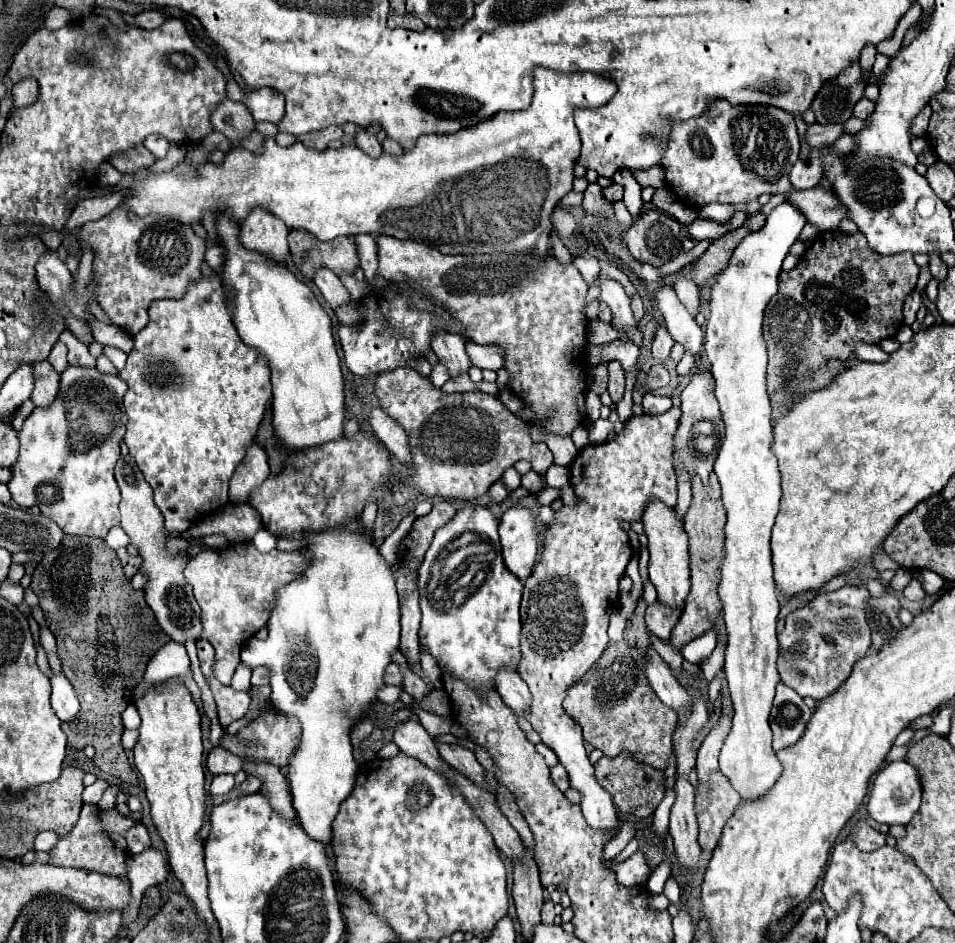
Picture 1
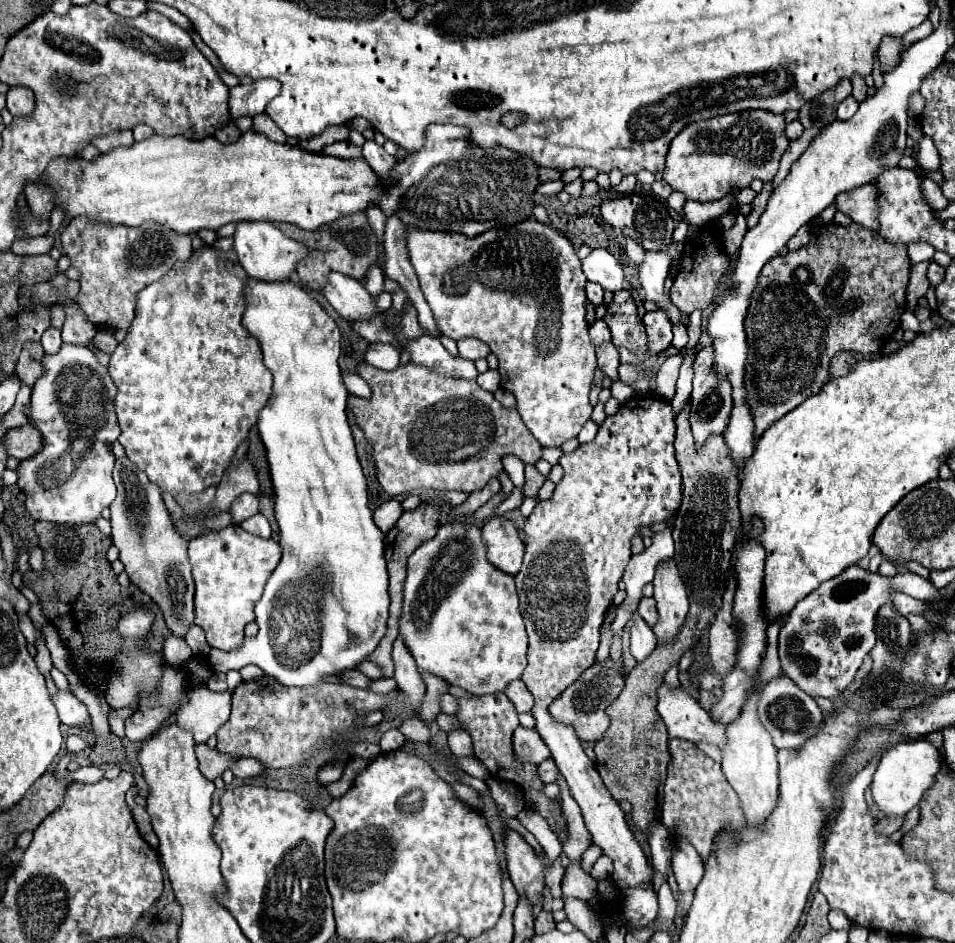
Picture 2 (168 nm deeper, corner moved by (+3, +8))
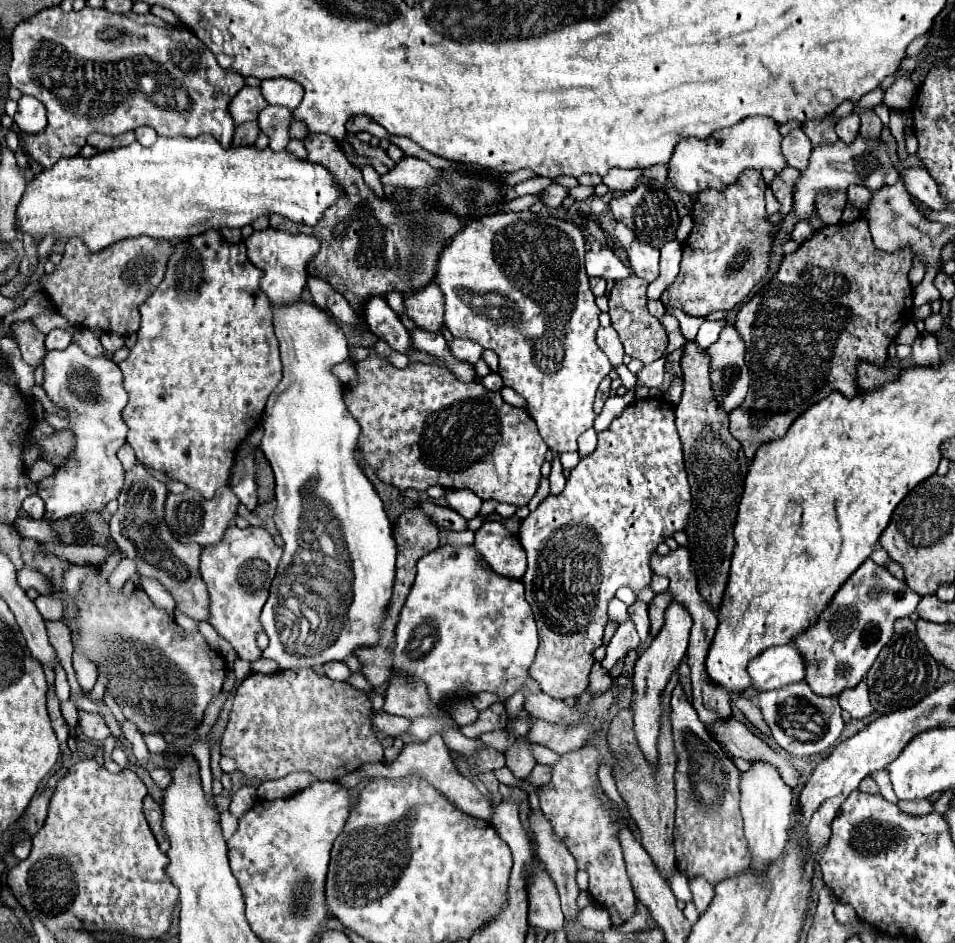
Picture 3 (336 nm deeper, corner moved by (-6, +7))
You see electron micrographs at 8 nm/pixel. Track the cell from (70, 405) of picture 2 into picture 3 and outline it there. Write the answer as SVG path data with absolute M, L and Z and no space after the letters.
M72 342L66 350L46 354L42 388L58 408L66 410L70 428L76 434L74 460L38 482L38 496L46 504L44 518L60 520L84 510L100 512L110 500L118 498L120 486L124 484L124 468L116 458L120 446L126 444L122 410L128 394L122 386L122 372L110 358L92 358Z

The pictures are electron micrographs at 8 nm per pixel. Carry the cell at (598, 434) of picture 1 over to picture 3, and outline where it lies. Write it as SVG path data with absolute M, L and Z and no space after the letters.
M590 428L590 430L586 430L586 432L578 438L578 454L580 454L580 458L592 454L594 448L596 448L596 432L594 432L594 428Z

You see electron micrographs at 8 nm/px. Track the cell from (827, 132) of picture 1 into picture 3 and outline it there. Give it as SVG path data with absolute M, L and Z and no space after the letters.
M800 128L792 130L788 136L782 138L782 154L788 158L788 166L798 168L800 172L808 168L808 158L812 152L812 144L808 142L808 136L802 134Z

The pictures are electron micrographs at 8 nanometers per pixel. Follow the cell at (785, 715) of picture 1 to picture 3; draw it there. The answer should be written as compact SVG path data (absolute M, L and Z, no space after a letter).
M806 682L786 684L776 690L762 692L758 706L764 714L766 724L772 730L774 740L792 756L812 756L820 754L836 744L844 728L836 696L818 696L810 690Z

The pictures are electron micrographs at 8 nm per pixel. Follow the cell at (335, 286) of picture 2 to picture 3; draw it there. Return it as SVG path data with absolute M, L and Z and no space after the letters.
M378 296L370 298L368 304L364 306L364 312L366 312L366 324L370 332L376 334L380 340L388 342L392 350L402 354L408 354L410 350L414 350L412 336L408 334L398 314L386 304L384 298L378 298Z

